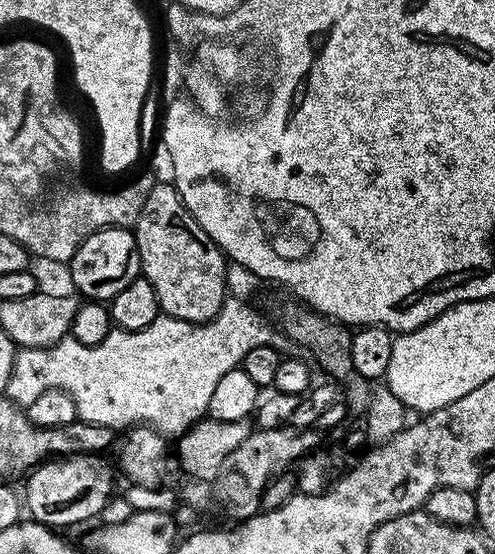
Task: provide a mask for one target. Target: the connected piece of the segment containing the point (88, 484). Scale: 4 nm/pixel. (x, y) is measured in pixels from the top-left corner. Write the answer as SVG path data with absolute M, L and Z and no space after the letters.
M93 454L91 456L70 456L53 462L46 462L42 464L39 468L35 469L35 471L33 471L31 475L27 477L27 480L28 479L29 480L28 480L28 496L26 492L26 508L27 511L28 508L30 511L32 511L31 519L35 521L35 523L37 524L47 524L48 527L53 530L64 530L64 527L66 527L67 524L80 524L83 522L83 520L94 519L95 516L97 519L97 517L99 517L101 513L103 513L104 507L108 505L108 501L112 499L114 493L117 491L116 472L114 469L112 469L111 462L104 459L108 459L108 458L105 458L103 455L100 454Z

